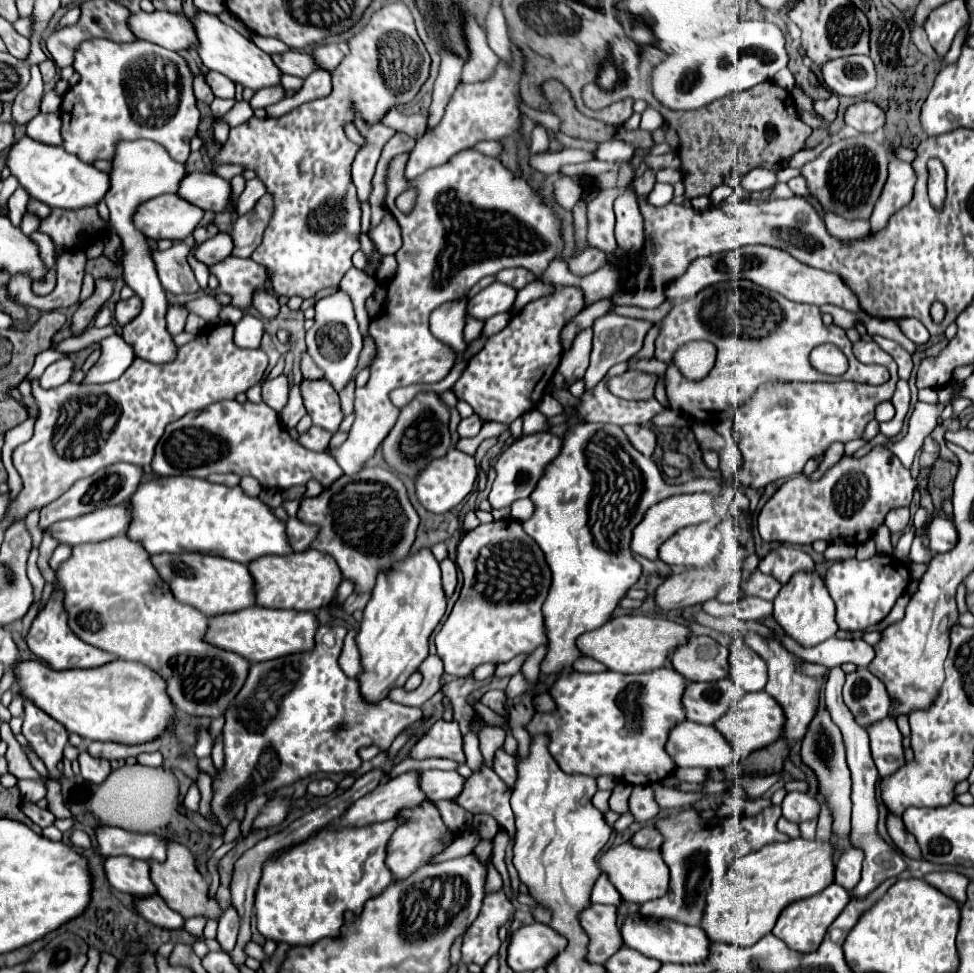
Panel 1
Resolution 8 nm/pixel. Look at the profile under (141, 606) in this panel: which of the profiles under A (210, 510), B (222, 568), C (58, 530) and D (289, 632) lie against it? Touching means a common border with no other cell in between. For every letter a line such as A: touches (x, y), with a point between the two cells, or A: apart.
A: touches (138, 542)
B: touches (171, 591)
C: touches (99, 541)
D: touches (222, 648)

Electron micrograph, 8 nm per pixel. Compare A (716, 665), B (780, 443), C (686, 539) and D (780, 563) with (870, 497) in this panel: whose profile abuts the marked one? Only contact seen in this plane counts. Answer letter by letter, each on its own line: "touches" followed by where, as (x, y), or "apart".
A: apart
B: touches (790, 476)
C: apart
D: touches (793, 545)

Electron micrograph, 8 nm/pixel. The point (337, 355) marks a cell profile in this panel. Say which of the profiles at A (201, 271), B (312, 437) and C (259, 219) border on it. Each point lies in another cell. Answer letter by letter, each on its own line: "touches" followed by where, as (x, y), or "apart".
A: apart
B: apart
C: apart

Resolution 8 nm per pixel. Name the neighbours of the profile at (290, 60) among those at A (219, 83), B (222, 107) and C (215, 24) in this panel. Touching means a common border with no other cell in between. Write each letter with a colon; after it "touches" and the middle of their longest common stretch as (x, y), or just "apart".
A: apart
B: apart
C: touches (275, 65)

